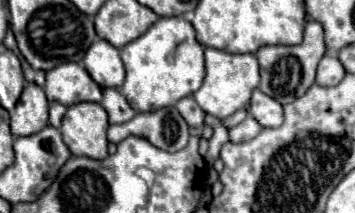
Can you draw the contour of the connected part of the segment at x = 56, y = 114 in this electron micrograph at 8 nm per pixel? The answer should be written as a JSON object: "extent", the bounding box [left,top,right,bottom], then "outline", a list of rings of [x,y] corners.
{"extent":[50,102,66,128],"outline":[[[52,102],[52,104],[50,104],[50,124],[52,124],[54,128],[60,126],[60,120],[62,120],[62,116],[64,116],[64,112],[66,112],[66,106],[62,106],[62,104],[58,104],[58,102]]]}

